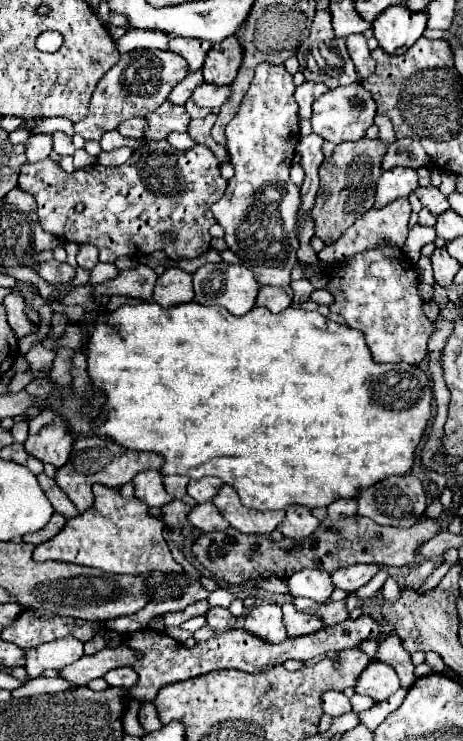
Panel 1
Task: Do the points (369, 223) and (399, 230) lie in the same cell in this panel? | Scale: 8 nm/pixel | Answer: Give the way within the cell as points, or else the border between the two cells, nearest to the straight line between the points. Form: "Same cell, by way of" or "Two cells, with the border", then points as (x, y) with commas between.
Same cell, by way of (387, 230)

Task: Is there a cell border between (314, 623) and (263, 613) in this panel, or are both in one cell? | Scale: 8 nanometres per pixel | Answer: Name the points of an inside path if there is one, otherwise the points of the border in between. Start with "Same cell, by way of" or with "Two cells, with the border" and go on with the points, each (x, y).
Two cells, with the border (282, 604), (284, 624), (286, 625), (289, 637)

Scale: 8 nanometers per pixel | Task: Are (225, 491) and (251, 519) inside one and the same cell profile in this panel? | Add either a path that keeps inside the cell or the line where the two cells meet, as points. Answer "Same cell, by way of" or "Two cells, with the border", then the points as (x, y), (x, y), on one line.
Same cell, by way of (236, 505)

